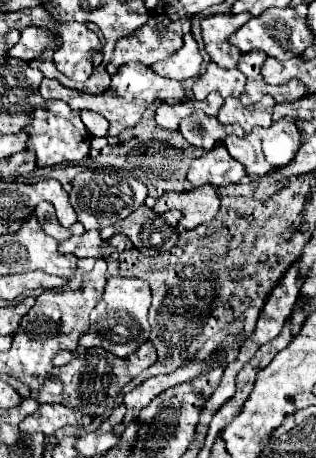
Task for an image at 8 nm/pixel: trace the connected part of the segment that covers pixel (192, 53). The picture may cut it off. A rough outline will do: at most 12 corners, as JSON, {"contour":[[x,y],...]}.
{"contour":[[191,33],[167,61],[151,65],[169,79],[199,75],[201,53]]}

